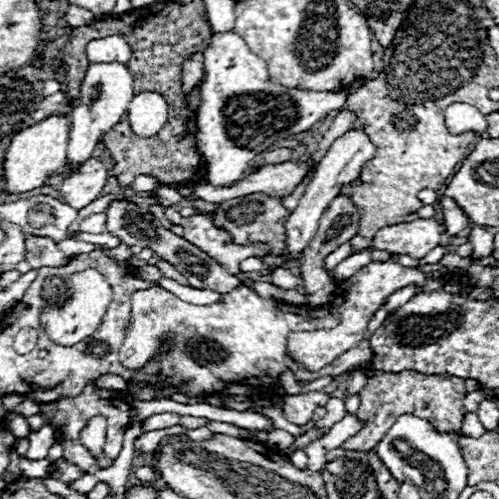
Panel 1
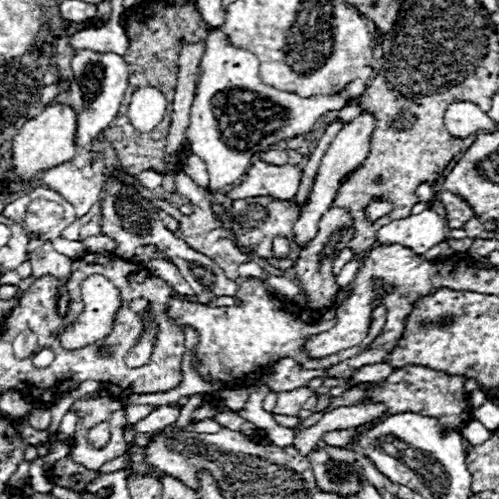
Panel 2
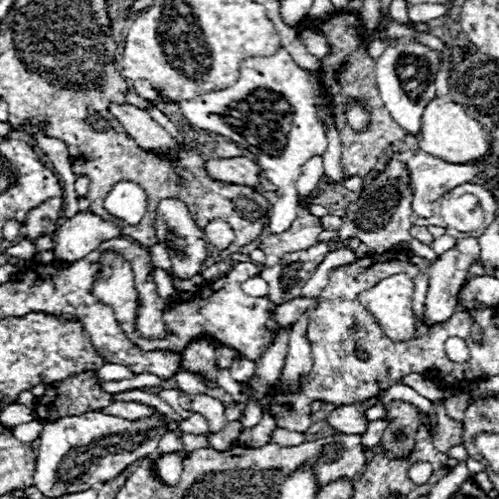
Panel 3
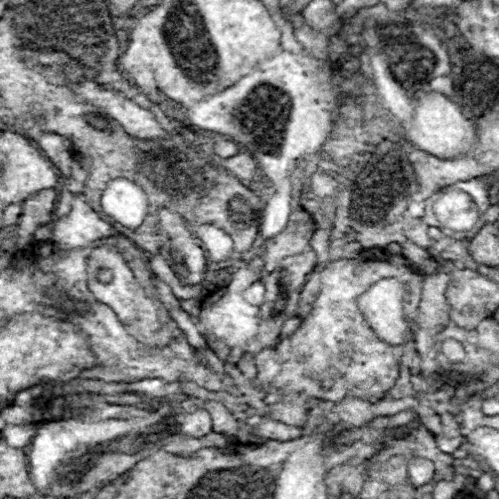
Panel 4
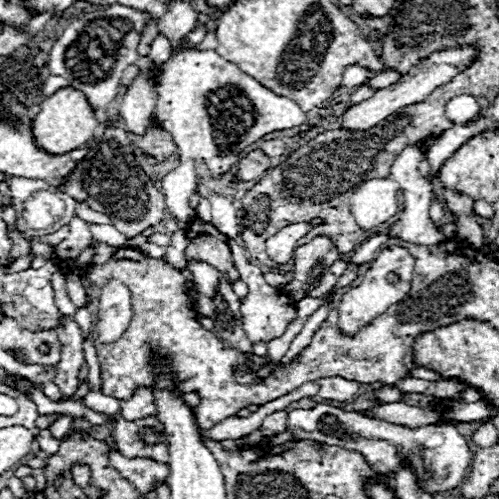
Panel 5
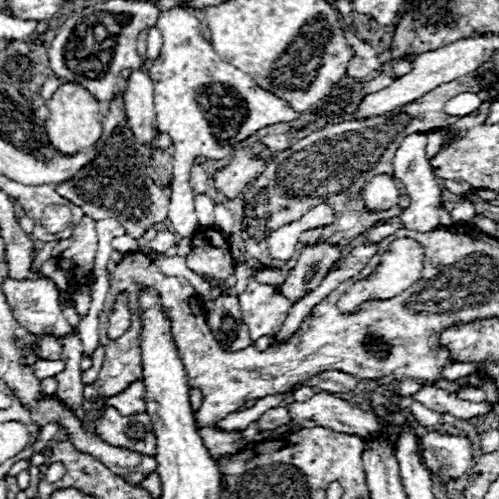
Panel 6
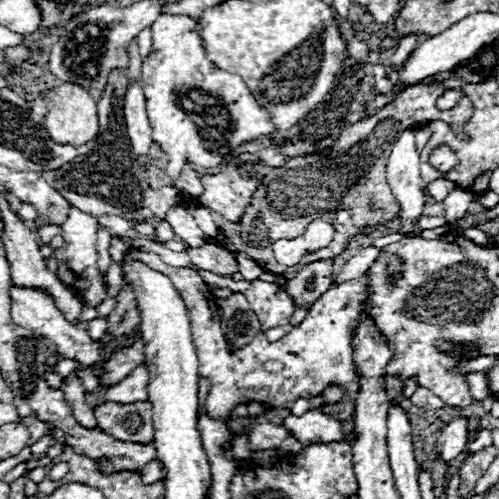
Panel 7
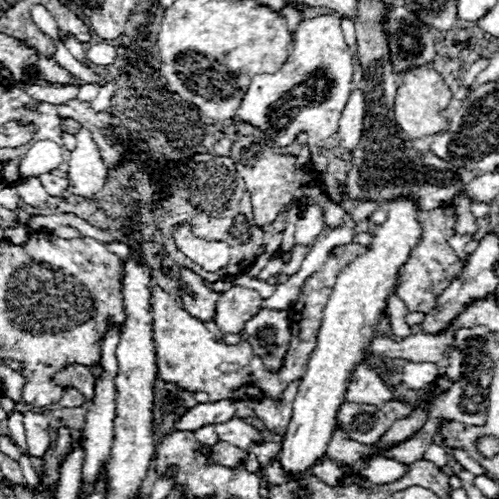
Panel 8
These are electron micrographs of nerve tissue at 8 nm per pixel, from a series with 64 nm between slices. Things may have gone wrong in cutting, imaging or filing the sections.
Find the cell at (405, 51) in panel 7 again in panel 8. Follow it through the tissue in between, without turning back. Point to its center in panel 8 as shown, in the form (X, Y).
(76, 48)

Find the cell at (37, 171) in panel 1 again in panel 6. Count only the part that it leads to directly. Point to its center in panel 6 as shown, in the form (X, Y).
(75, 117)

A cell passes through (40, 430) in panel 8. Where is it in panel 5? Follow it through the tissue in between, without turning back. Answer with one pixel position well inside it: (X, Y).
(440, 454)

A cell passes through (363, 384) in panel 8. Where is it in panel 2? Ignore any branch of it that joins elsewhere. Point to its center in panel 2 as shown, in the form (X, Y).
(163, 415)

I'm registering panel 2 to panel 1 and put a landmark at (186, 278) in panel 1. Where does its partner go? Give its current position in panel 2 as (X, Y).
(187, 282)

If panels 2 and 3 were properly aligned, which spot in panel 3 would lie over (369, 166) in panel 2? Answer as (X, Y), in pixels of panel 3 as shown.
(132, 161)

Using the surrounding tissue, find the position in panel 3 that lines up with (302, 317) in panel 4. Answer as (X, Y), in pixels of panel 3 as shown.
(303, 311)

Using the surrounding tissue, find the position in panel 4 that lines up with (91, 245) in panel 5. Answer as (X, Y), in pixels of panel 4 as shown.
(407, 245)

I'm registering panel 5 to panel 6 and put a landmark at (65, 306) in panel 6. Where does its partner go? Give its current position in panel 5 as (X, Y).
(59, 304)

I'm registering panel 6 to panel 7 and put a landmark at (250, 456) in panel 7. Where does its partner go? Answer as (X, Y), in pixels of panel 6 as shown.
(255, 444)

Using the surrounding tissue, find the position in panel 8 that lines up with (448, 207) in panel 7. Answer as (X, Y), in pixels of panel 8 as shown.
(41, 203)

